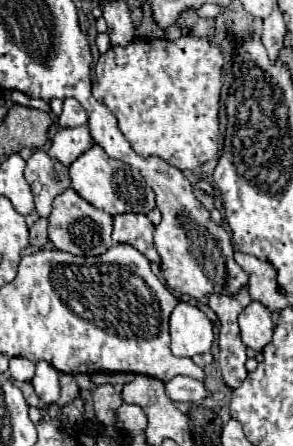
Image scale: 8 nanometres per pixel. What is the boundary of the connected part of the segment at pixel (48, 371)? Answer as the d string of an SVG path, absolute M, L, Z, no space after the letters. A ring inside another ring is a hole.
M40 361L36 365L36 375L32 379L32 387L44 403L58 401L58 377L60 377L60 373L46 361Z

